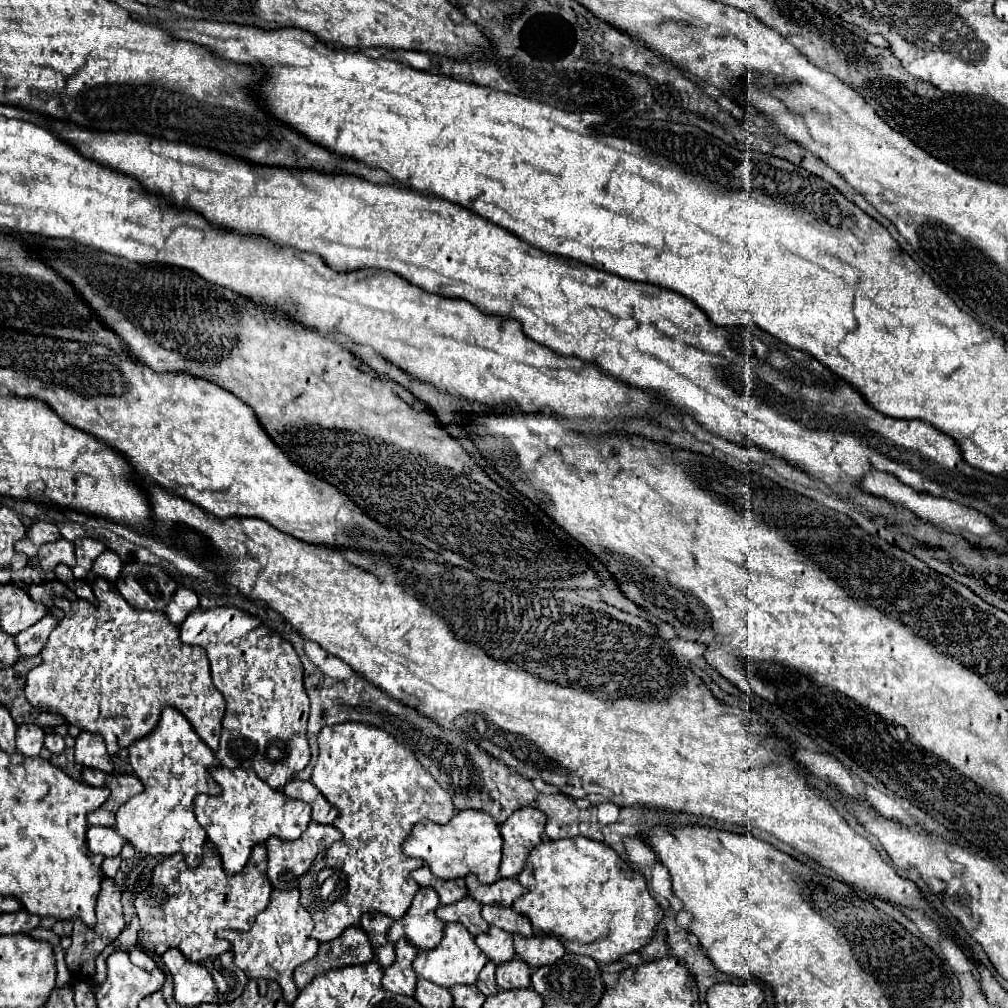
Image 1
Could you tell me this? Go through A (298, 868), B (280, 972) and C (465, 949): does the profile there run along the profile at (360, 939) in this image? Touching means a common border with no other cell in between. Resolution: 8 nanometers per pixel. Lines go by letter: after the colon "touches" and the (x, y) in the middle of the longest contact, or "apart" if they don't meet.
A: apart
B: touches (301, 964)
C: apart

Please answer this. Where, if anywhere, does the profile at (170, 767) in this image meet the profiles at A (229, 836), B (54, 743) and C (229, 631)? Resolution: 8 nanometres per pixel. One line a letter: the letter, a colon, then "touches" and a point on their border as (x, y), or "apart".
A: touches (208, 794)
B: apart
C: touches (217, 758)

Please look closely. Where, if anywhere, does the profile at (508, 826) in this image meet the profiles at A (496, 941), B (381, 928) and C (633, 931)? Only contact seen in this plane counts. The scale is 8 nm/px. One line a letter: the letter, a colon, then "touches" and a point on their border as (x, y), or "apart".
A: apart
B: apart
C: touches (528, 855)

